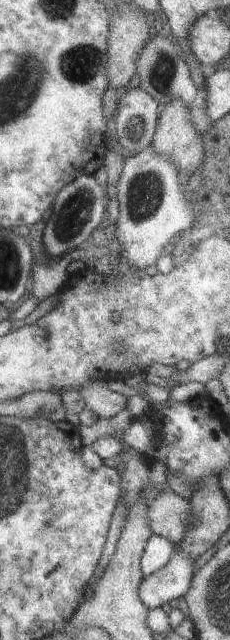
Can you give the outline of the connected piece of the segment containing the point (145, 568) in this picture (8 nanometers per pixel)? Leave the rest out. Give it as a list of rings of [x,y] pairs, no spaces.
[[[151,534],[140,557],[140,568],[144,577],[165,567],[176,552],[177,544],[162,535]]]

